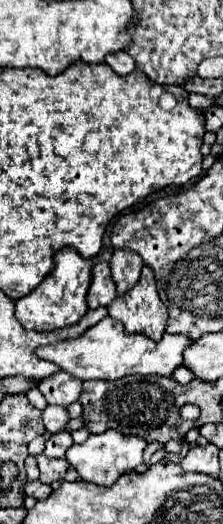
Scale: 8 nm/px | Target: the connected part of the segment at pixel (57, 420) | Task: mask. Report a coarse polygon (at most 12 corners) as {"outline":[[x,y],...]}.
{"outline":[[47,405],[43,411],[45,429],[53,435],[69,423],[67,407]]}

